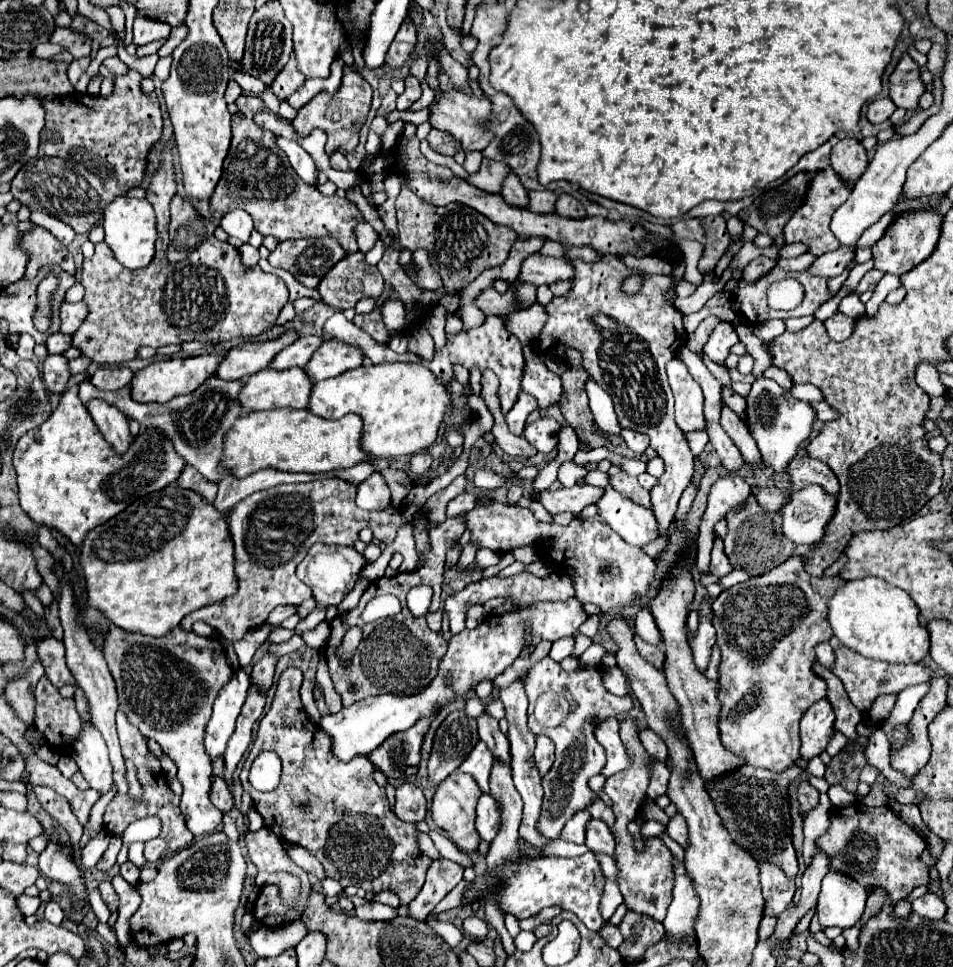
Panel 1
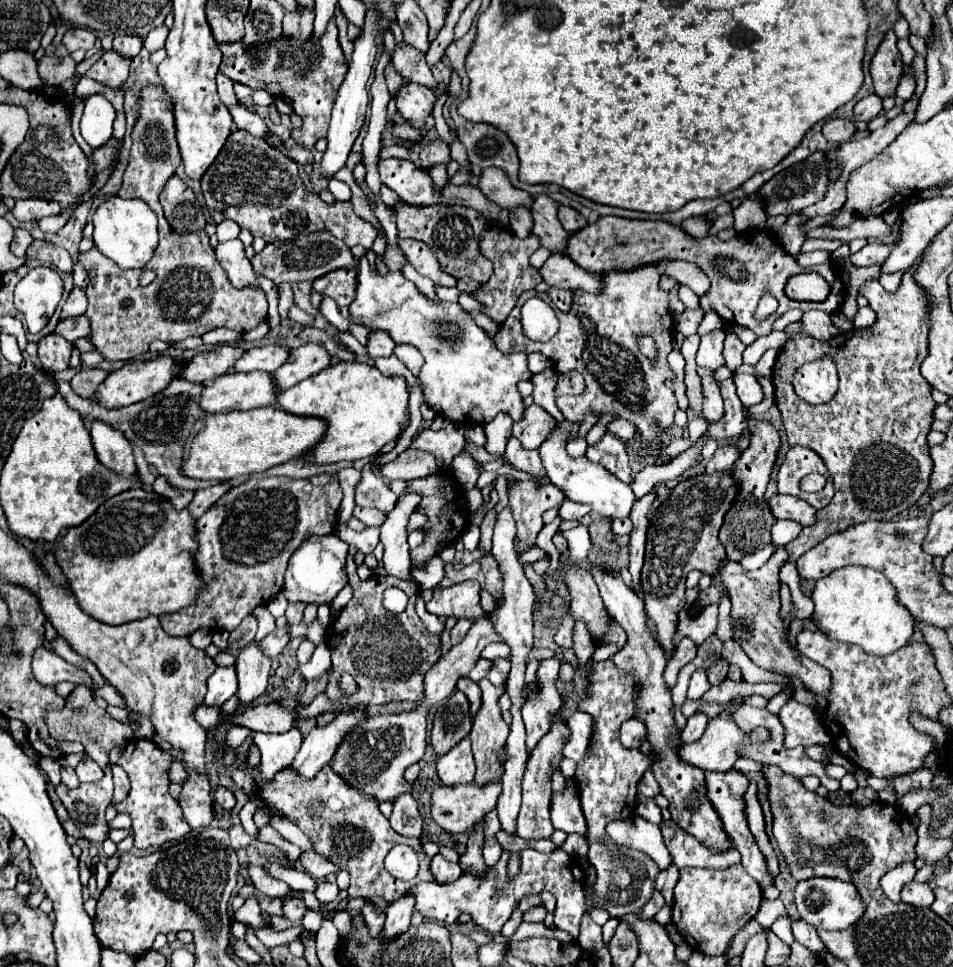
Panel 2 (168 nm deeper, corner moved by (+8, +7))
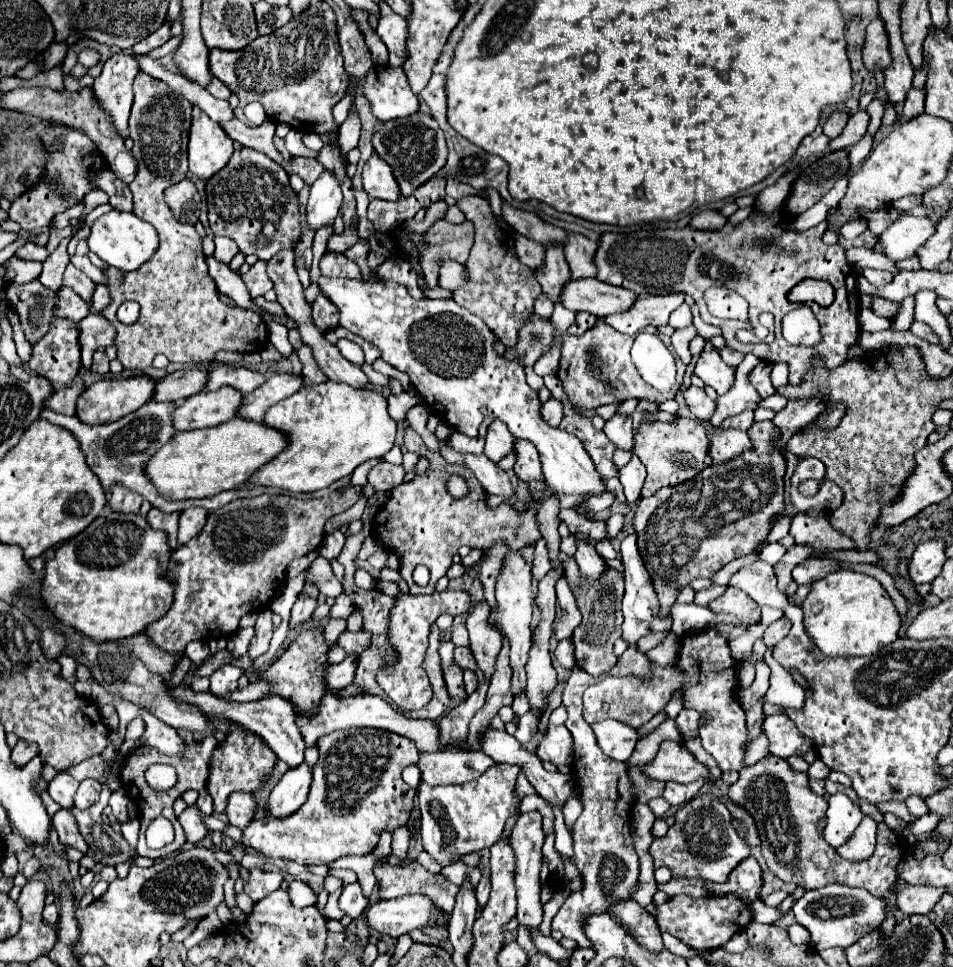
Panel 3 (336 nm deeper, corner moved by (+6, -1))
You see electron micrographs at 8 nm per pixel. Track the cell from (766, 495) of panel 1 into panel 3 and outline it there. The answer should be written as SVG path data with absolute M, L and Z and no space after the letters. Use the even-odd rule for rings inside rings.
M796 514L792 518L790 536L796 542L808 542L818 552L834 550L856 550L856 544L842 532L834 530L826 516L806 516Z

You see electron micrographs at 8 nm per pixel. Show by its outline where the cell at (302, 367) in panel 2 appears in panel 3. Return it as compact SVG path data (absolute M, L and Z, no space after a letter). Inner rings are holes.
M272 374L264 384L260 384L254 392L244 394L244 400L236 412L242 420L262 422L266 410L280 400L292 396L302 388L302 376L294 374Z

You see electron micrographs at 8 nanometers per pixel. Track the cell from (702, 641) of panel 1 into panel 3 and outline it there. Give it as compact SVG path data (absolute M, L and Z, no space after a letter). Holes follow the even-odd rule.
M680 710L680 714L676 716L676 728L682 734L684 740L694 740L698 738L698 720L700 716L690 712L690 710Z

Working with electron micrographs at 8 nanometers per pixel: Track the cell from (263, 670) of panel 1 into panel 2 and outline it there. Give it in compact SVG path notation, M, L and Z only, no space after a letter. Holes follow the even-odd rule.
M278 628L278 630L274 630L274 632L270 632L264 640L260 640L258 642L260 644L260 650L264 650L264 654L268 656L268 658L274 658L274 656L278 656L282 650L284 650L284 646L288 644L288 630L286 628Z

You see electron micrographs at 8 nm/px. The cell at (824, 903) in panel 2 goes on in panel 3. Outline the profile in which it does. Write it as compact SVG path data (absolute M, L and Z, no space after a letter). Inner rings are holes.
M830 884L818 890L808 890L792 906L792 912L796 916L796 922L810 932L810 944L816 950L824 950L832 946L848 948L862 936L878 930L888 918L888 904L884 898L876 898L868 890Z

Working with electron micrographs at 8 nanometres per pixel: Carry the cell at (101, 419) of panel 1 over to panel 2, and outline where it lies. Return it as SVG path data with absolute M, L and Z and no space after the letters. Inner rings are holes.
M92 420L90 436L94 442L96 456L104 466L108 466L124 476L130 476L136 472L132 446L128 444L128 438L124 436L124 432L120 432L118 428L114 428L112 424L106 424L102 420Z

